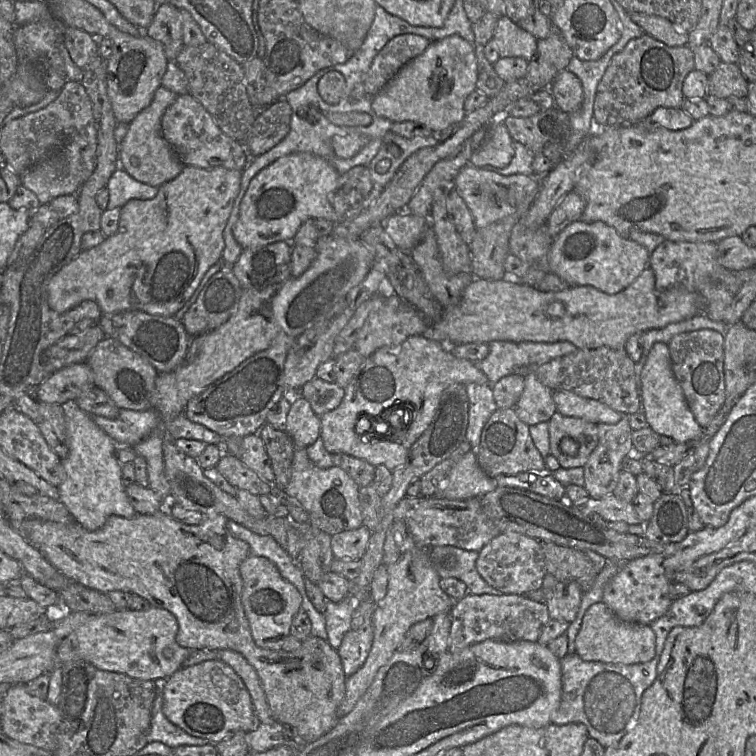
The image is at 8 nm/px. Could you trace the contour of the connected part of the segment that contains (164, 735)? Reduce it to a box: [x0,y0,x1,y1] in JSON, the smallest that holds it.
[148,691,210,748]

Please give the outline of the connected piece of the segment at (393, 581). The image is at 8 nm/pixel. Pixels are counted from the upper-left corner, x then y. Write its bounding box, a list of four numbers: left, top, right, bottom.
[337,545,455,718]

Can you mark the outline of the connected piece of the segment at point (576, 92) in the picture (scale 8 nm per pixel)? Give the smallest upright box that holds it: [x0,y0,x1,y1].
[550,68,583,113]

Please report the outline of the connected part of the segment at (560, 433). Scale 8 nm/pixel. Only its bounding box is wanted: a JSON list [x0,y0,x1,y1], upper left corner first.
[549,411,598,468]

